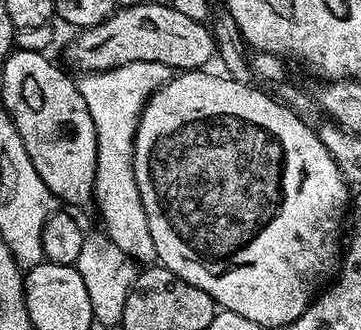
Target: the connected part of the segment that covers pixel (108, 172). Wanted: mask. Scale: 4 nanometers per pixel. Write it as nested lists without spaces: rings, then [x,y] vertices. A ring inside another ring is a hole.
[[[134,61],[114,69],[89,71],[76,82],[94,120],[96,168],[93,195],[95,205],[98,204],[101,211],[104,232],[112,243],[117,244],[122,252],[126,252],[138,264],[155,263],[158,256],[134,178],[133,144],[145,104],[154,91],[171,77],[172,71],[168,65],[157,61]]]

